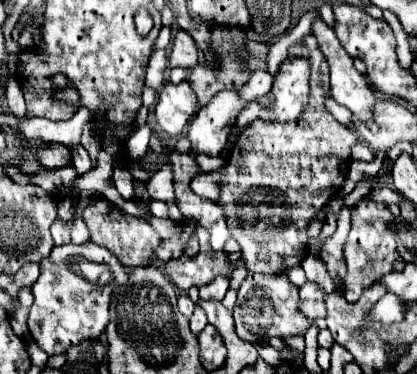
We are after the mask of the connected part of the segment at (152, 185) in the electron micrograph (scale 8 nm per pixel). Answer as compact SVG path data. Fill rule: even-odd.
M163 162L159 166L159 170L153 172L151 180L147 182L147 190L149 190L149 196L153 200L161 200L165 204L177 206L174 194L173 172L171 172L169 162Z

